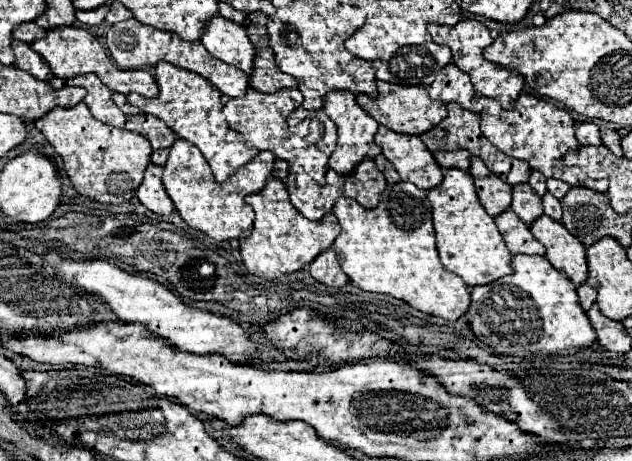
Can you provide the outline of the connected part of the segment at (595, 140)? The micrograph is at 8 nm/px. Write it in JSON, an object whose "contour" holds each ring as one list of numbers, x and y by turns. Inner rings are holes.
{"contour":[[579,123,577,125,577,141,581,145,601,145,601,137,599,137,599,127,595,123]]}

